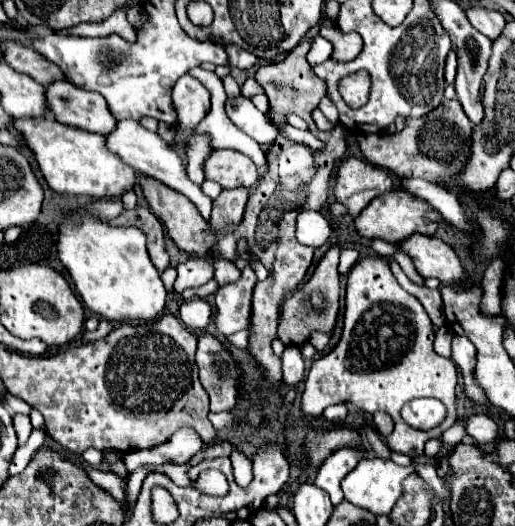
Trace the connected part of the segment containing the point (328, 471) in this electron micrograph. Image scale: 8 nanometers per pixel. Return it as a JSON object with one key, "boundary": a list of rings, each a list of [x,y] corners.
{"boundary":[[[338,448],[324,460],[314,484],[318,484],[318,488],[322,488],[330,494],[330,500],[334,506],[340,504],[342,478],[348,472],[352,472],[354,466],[364,458],[370,458],[370,450],[366,450],[366,448]]]}

